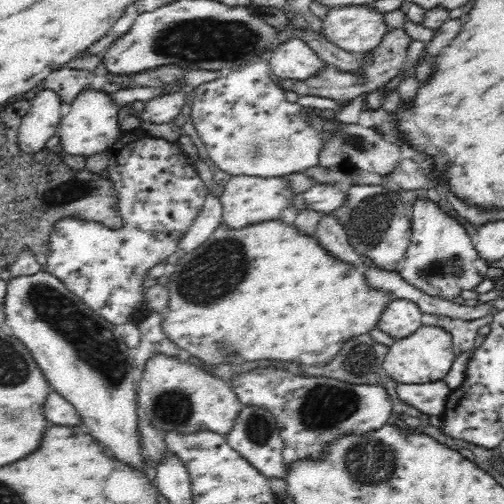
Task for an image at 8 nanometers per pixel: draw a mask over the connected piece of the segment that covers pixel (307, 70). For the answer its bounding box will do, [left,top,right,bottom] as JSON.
[268,38,327,80]

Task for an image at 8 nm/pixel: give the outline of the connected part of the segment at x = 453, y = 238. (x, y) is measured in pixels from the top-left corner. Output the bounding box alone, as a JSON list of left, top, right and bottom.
[402,200,491,302]

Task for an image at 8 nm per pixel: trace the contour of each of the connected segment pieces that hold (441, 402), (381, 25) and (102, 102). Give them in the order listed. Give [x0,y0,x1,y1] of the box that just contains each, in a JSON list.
[[396,379,452,416],[322,5,388,53],[57,88,120,156]]

